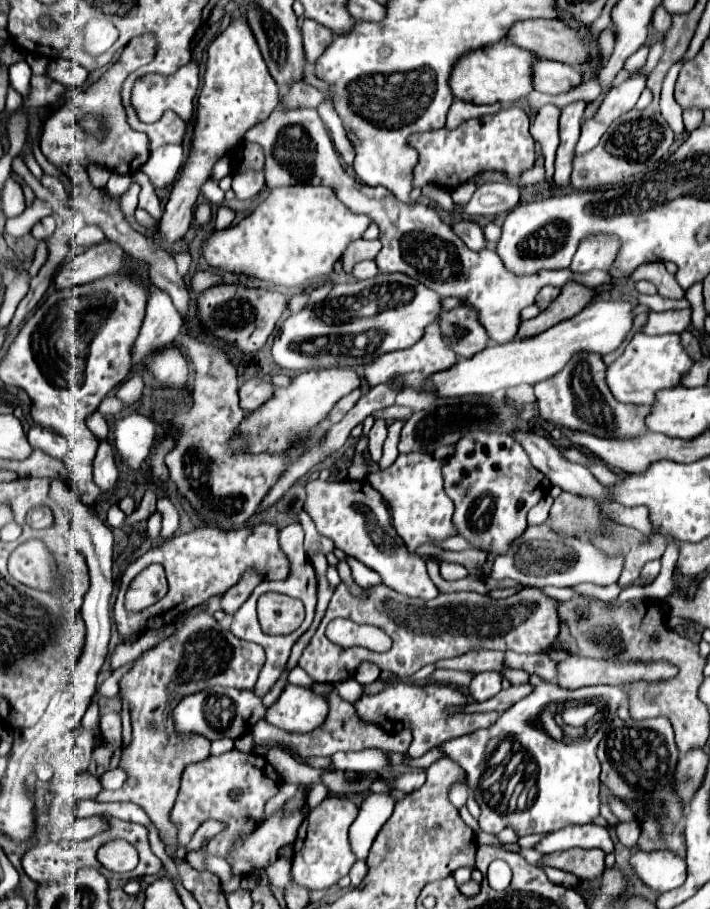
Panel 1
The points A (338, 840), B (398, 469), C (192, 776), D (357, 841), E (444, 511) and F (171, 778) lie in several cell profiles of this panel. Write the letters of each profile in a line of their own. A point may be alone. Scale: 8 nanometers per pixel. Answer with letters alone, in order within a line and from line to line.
A
B E
C
D
F

